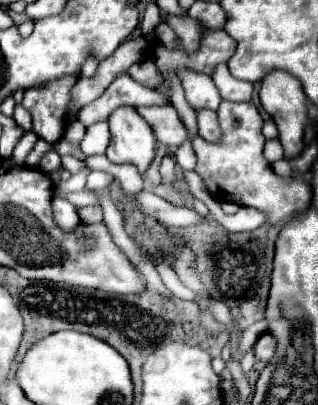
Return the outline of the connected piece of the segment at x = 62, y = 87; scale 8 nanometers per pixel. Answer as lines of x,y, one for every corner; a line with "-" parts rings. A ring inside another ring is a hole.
59,77
59,81
49,81
47,85
37,85
25,91
23,107
33,117
33,131
49,141
57,143
63,137
67,125
67,111
71,105
71,89
81,79
79,77

